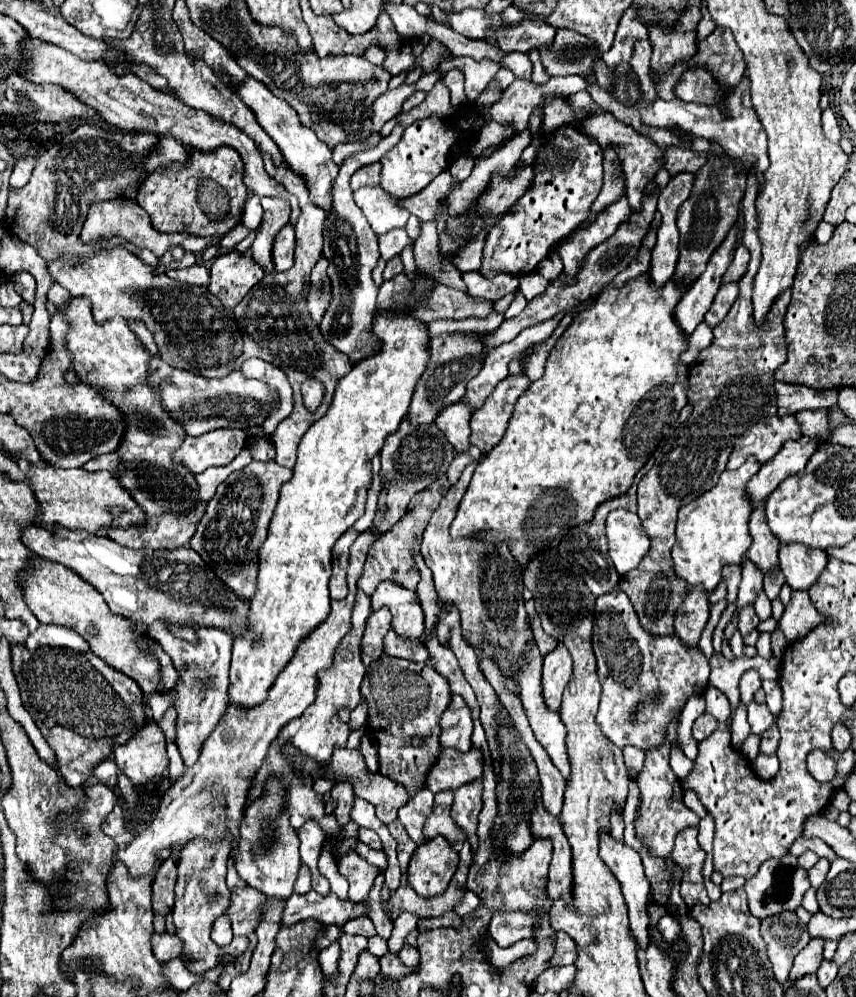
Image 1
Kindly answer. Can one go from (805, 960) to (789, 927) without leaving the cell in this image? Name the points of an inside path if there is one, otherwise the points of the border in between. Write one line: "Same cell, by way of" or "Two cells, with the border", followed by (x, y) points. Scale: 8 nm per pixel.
Two cells, with the border (788, 984), (795, 956), (807, 946), (812, 938)

